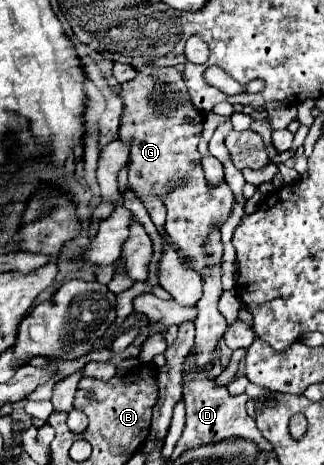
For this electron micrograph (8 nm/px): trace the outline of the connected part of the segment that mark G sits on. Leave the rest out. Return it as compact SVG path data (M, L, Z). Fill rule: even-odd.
M183 66L155 68L153 74L137 72L135 80L121 84L121 98L123 116L119 138L129 142L129 184L141 200L153 192L155 198L165 204L167 234L177 248L185 252L193 270L203 272L207 264L207 236L211 234L211 228L223 226L231 216L235 196L227 182L209 184L203 176L201 154L197 150L203 132L203 112L189 102ZM169 184L173 184L173 188L169 188Z

